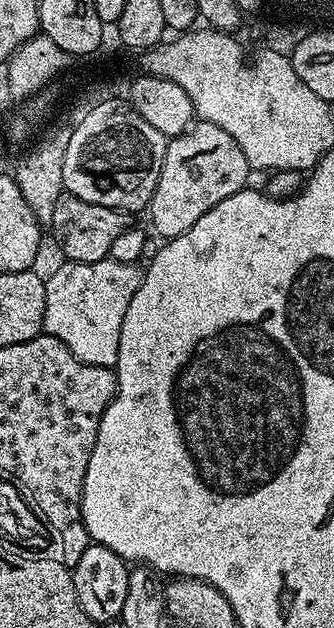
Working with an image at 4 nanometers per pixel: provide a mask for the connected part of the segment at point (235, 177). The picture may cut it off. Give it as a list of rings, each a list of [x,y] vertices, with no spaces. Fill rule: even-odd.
[[[201,120],[172,137],[165,145],[165,157],[155,186],[155,194],[149,199],[147,215],[153,223],[152,231],[158,236],[172,238],[191,230],[207,210],[219,206],[223,198],[242,191],[249,180],[251,169],[239,142],[219,130],[211,122]]]

